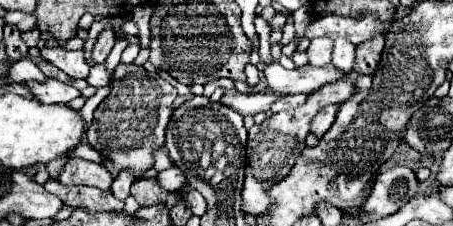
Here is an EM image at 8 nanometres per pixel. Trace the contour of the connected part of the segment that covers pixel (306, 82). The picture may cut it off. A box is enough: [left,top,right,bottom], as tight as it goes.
[263,62,343,94]

